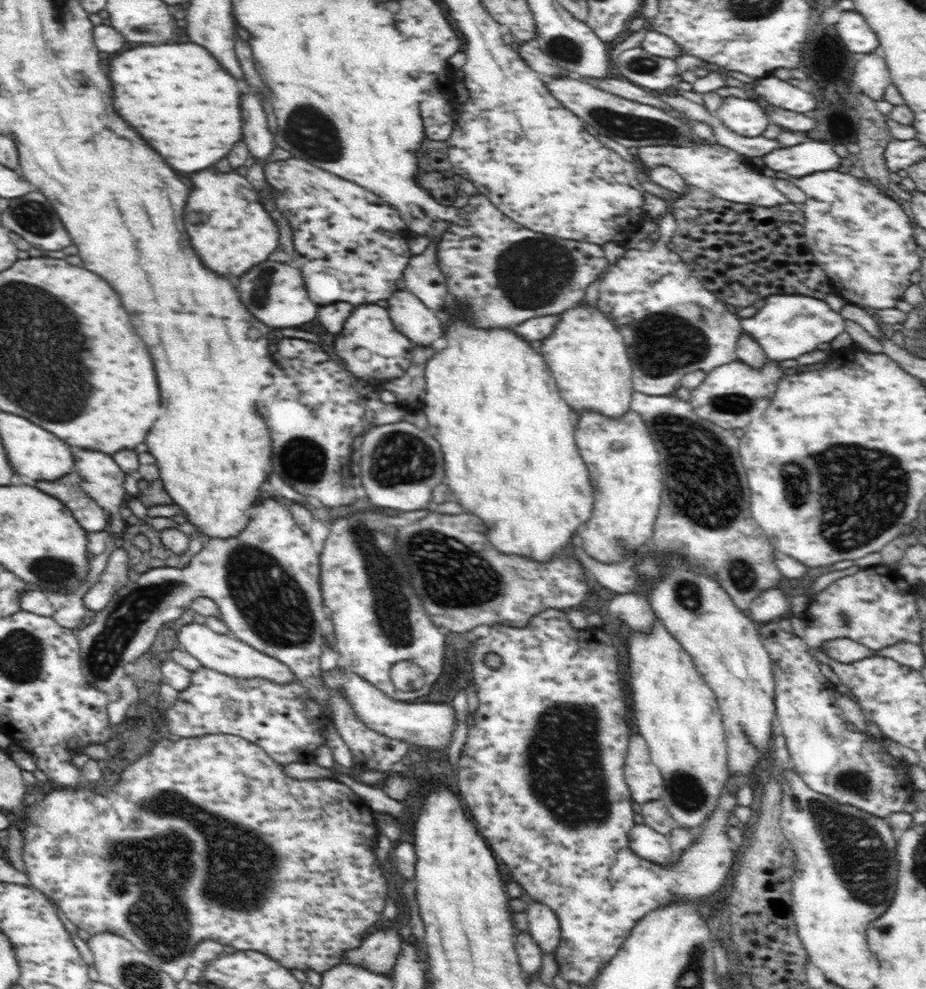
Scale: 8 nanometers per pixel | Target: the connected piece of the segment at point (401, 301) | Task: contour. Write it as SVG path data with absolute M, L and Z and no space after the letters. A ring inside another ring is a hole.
M396 290L388 298L388 314L394 320L396 328L406 334L415 345L430 347L434 340L444 334L441 315L424 306L410 291Z

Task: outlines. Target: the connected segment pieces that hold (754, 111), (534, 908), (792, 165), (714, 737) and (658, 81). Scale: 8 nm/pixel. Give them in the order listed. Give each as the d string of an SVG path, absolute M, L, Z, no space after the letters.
M724 98L722 106L717 110L718 116L716 117L720 119L724 126L747 138L762 136L761 133L770 124L763 107L760 107L757 101L751 99Z
M529 901L527 914L528 928L526 932L536 942L538 948L546 953L556 950L560 942L560 922L552 908L540 904L538 901Z
M814 140L771 150L763 156L763 160L765 167L799 179L814 172L841 170L847 166L846 161L832 149L832 144Z
M658 620L654 621L647 633L630 632L628 658L634 722L638 726L639 735L648 745L652 762L660 769L664 779L665 795L660 799L678 827L701 828L716 808L729 778L726 735L715 692L706 685L684 647Z
M640 45L624 50L618 56L618 72L650 92L672 87L673 78L678 76L675 59L654 56L640 48Z

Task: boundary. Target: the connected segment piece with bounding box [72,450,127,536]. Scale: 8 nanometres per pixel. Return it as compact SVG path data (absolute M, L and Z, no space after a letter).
M72 450L76 472L80 474L80 486L109 514L109 526L116 536L120 536L126 527L120 509L126 500L124 489L125 472L113 458L104 452L92 450Z

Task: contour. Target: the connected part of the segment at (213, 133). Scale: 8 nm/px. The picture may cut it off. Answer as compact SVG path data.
M162 44L142 46L122 52L110 64L110 80L114 86L114 106L120 116L130 122L142 138L164 160L180 172L198 172L222 160L236 142L242 140L242 114L240 114L240 86L208 50L198 44Z

